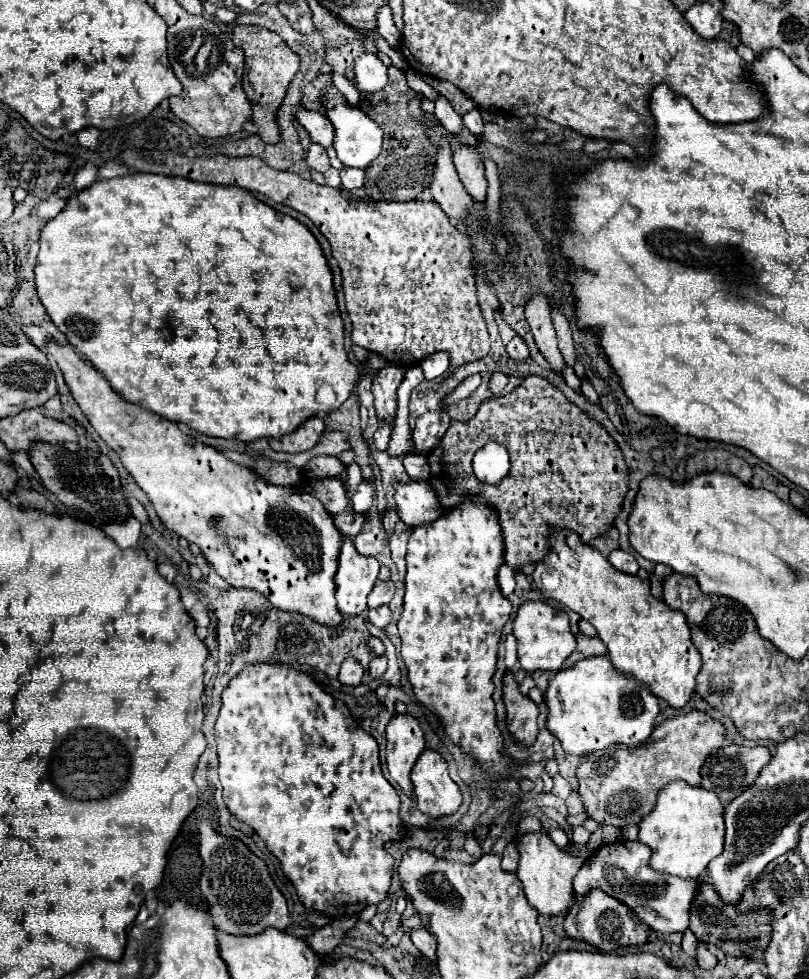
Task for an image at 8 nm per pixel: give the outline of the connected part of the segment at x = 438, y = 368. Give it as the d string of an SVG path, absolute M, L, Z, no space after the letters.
M436 352L434 356L428 356L428 360L422 360L420 368L424 370L426 380L434 380L448 370L448 354L446 352Z

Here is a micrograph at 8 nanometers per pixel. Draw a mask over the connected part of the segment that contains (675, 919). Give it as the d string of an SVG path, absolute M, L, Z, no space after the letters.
M620 840L614 844L606 844L600 848L574 876L574 892L578 896L586 896L590 890L600 888L608 892L616 900L624 902L638 914L642 922L646 922L656 932L684 932L690 924L690 904L694 902L694 892L698 892L698 880L674 878L670 874L658 874L648 866L650 848L642 842Z

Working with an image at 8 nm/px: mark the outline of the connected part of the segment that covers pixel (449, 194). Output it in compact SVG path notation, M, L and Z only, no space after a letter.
M436 126L436 128L428 128L426 136L430 136L434 144L438 144L438 154L434 156L434 172L430 182L432 200L444 210L448 218L460 220L466 216L466 210L472 204L472 198L464 192L462 182L458 180L456 168L452 164L448 132L442 126Z

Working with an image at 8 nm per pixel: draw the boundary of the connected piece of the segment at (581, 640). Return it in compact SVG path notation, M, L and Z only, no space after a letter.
M576 634L576 640L578 640L578 646L568 658L572 664L578 662L578 660L584 660L584 658L590 658L590 656L606 654L606 646L602 644L600 638L590 638L590 636L584 636L584 634Z

